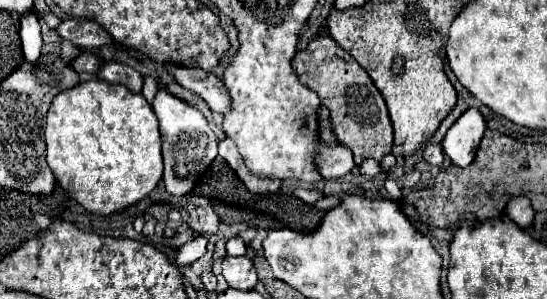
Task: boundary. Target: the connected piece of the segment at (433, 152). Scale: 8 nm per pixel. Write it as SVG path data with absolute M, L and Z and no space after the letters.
M429 144L429 146L425 146L425 150L423 150L423 160L429 162L431 166L441 166L443 160L445 160L441 146L439 146L439 144Z

